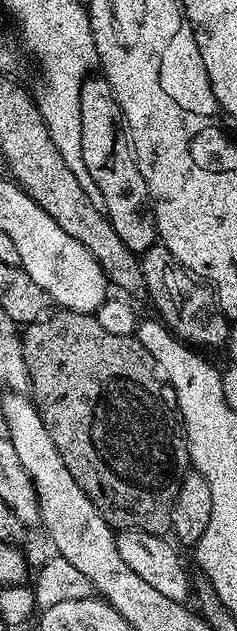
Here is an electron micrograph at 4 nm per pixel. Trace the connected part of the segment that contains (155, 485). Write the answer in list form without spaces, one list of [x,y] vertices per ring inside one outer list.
[[[68,309],[55,312],[30,322],[21,330],[20,336],[24,363],[28,367],[30,376],[29,396],[34,402],[35,408],[38,409],[38,414],[48,435],[52,435],[52,443],[56,447],[56,451],[60,451],[60,459],[64,459],[64,467],[68,467],[68,471],[72,473],[72,479],[76,479],[76,483],[80,485],[80,491],[84,491],[84,495],[88,495],[88,499],[100,511],[102,518],[115,530],[143,529],[146,533],[169,534],[172,507],[178,494],[178,484],[182,482],[182,474],[187,472],[190,465],[190,451],[186,447],[183,434],[180,432],[175,418],[172,413],[172,418],[170,418],[170,413],[166,410],[166,401],[162,398],[163,382],[160,380],[160,373],[154,364],[152,355],[148,355],[146,348],[138,342],[137,336],[125,337],[124,335],[112,335],[112,331],[104,331],[104,327],[100,327],[97,316],[89,313],[74,313]]]

